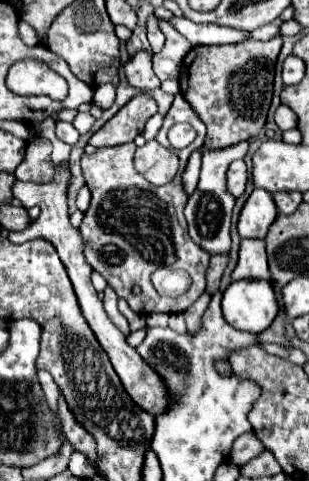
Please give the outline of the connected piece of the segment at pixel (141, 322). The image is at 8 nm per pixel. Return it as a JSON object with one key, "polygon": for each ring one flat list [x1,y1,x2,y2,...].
{"polygon":[[123,300,123,316,129,320,131,332,133,332,133,330,139,330,139,328,145,328,145,316,143,316,143,314,135,314,135,312,127,306,125,300]]}

